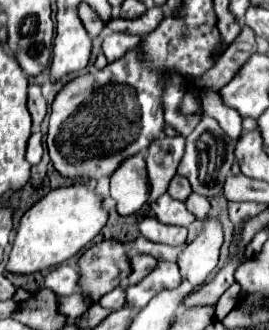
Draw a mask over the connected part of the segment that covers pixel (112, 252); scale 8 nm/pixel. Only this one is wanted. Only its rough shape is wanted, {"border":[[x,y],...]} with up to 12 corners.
{"border":[[120,241],[82,253],[80,291],[98,303],[130,273]]}

